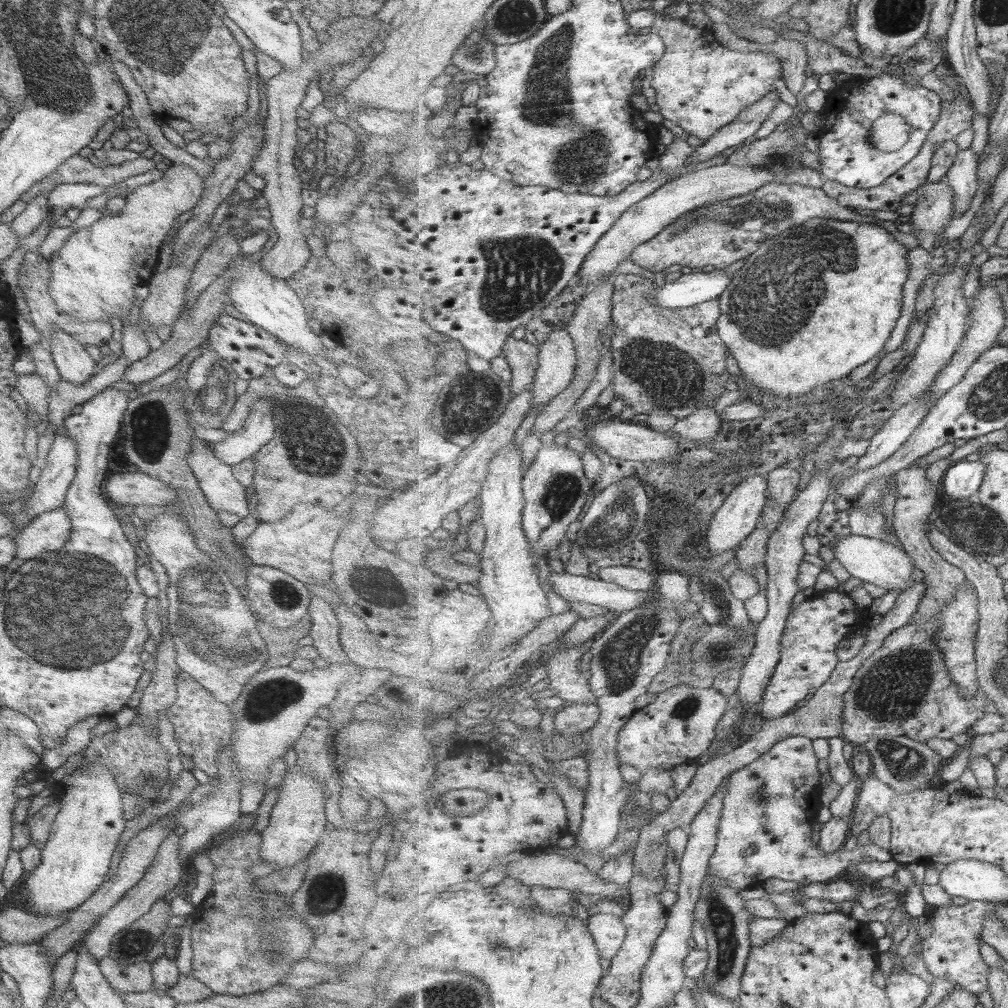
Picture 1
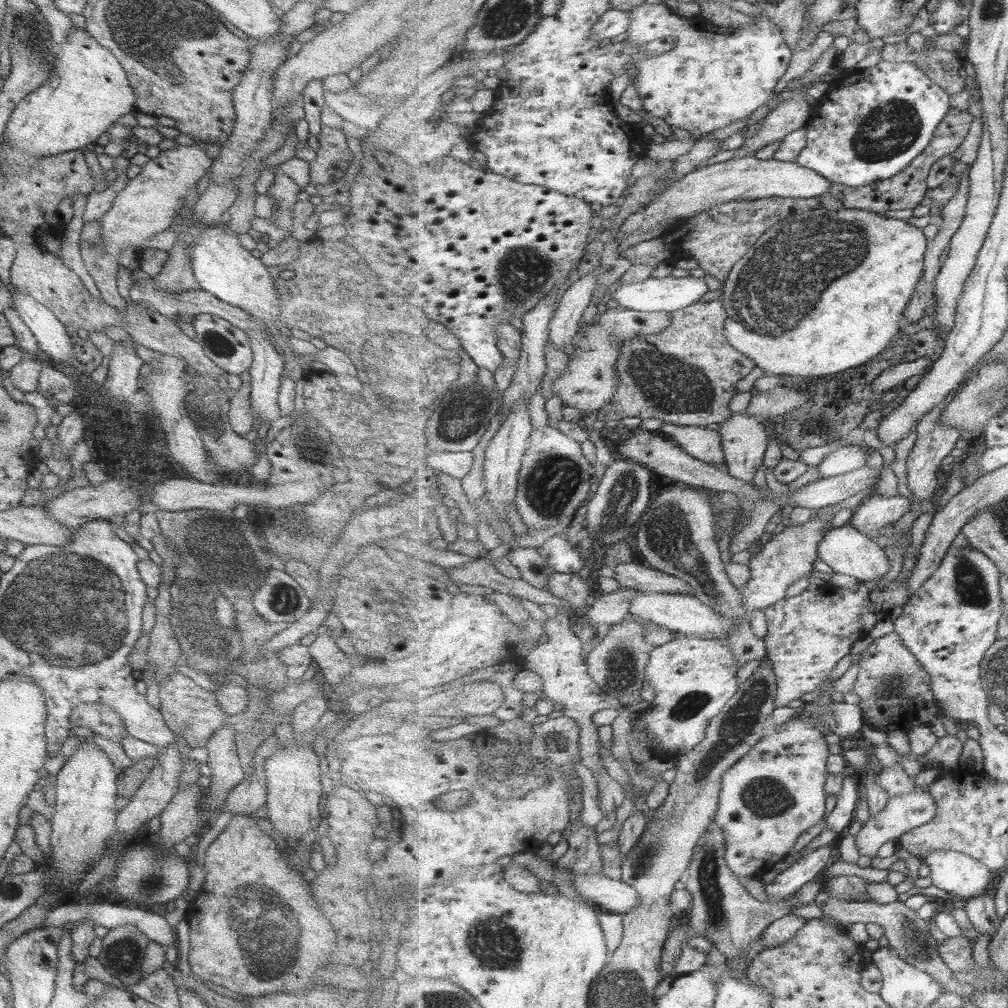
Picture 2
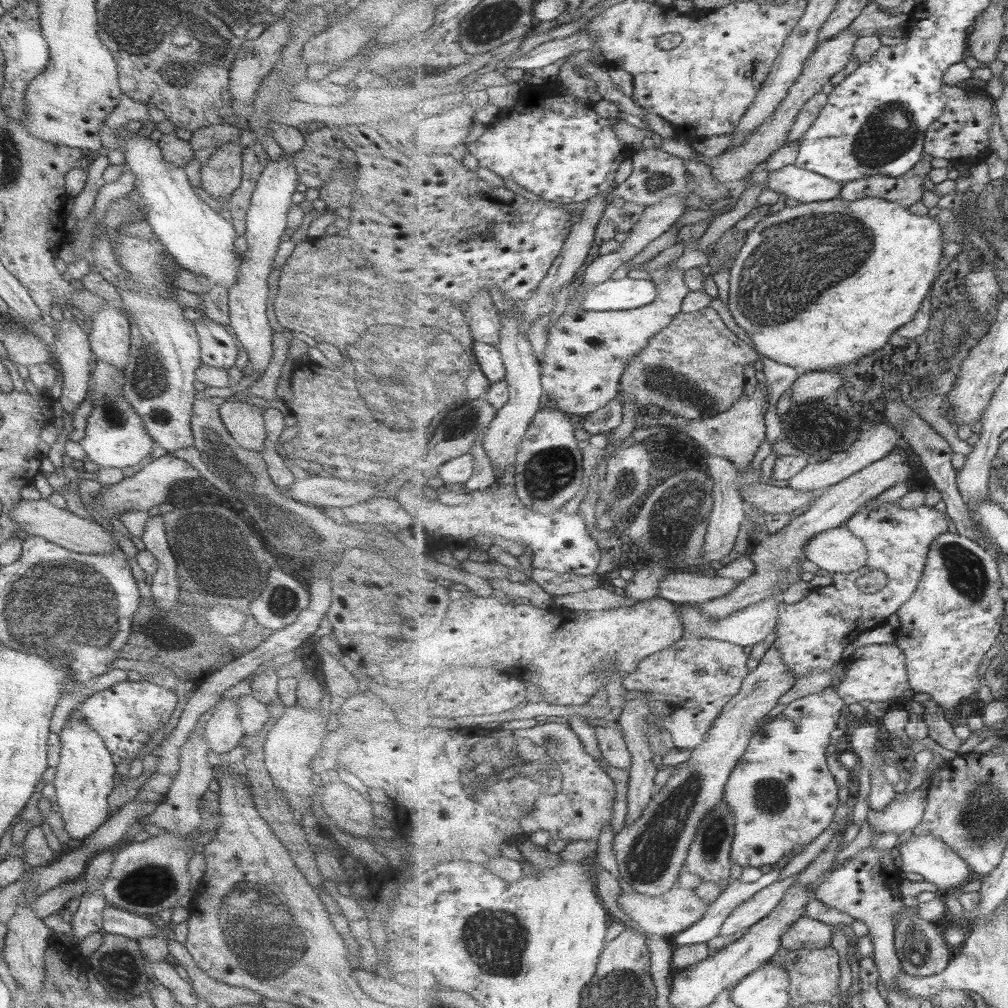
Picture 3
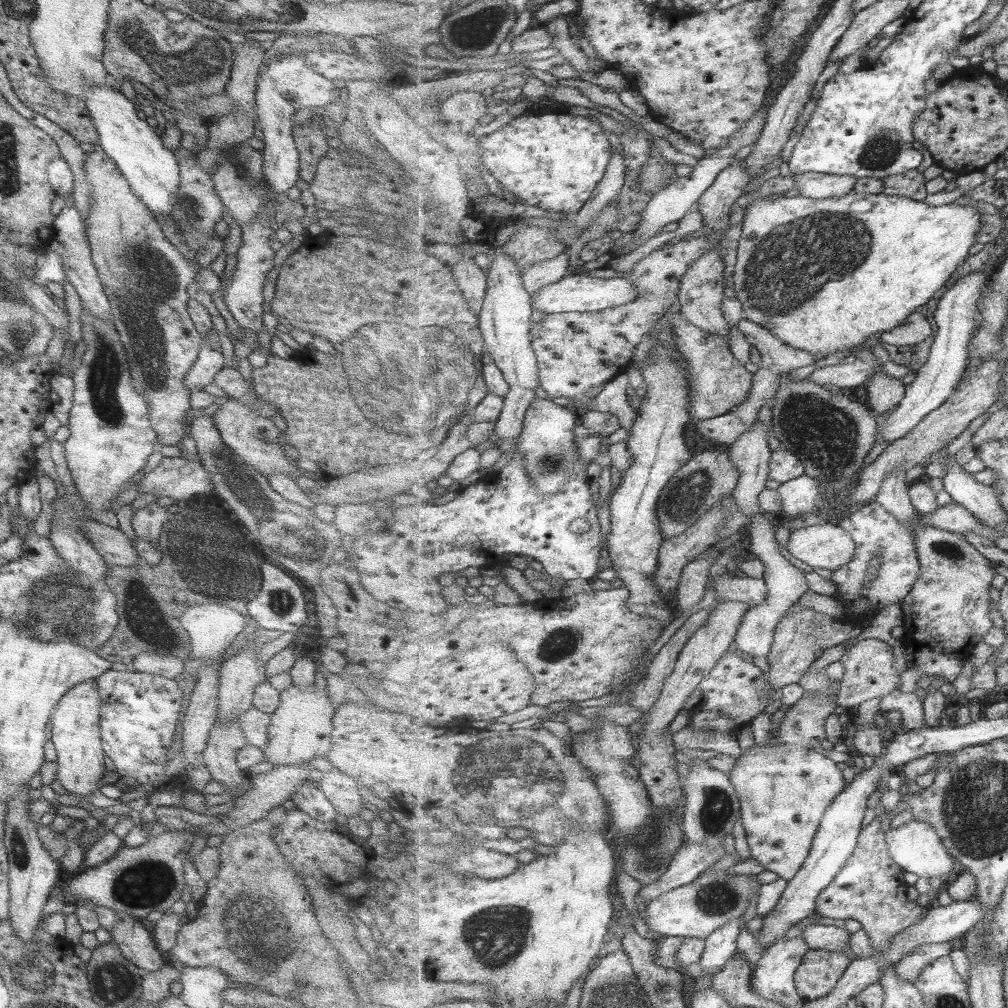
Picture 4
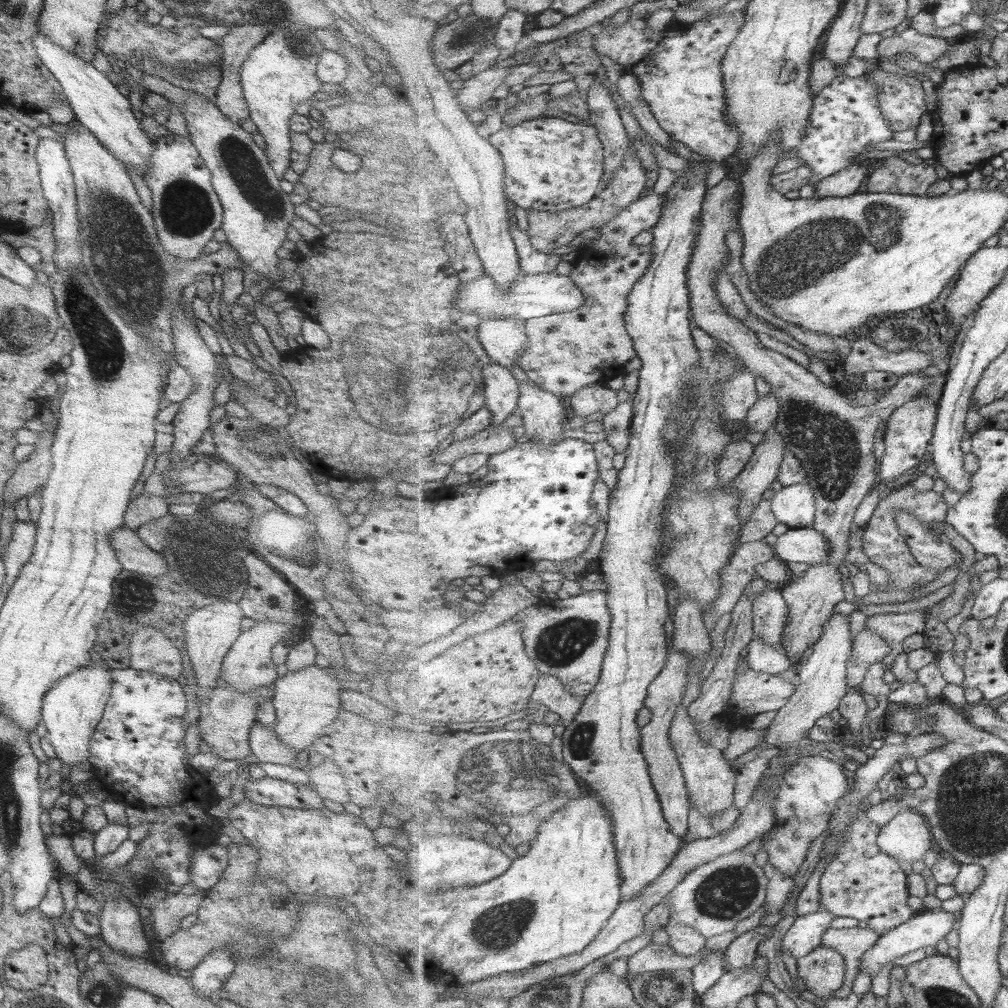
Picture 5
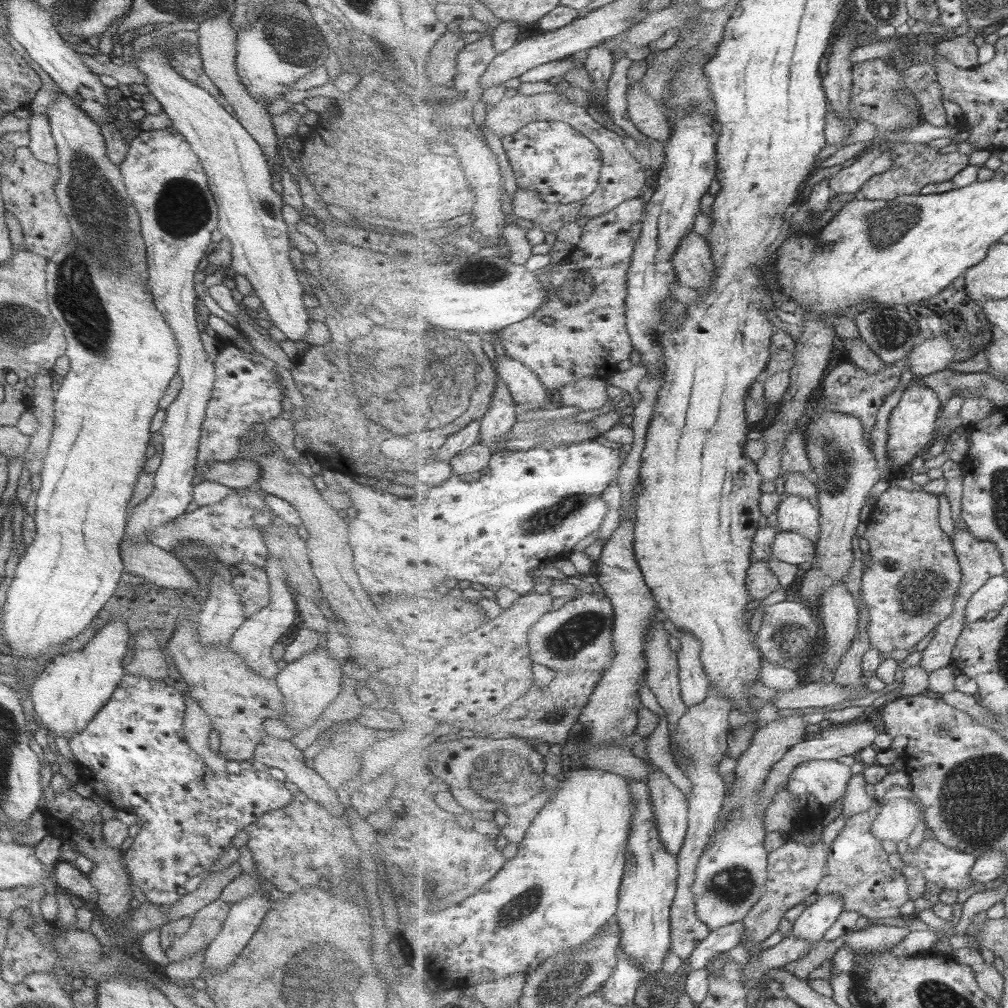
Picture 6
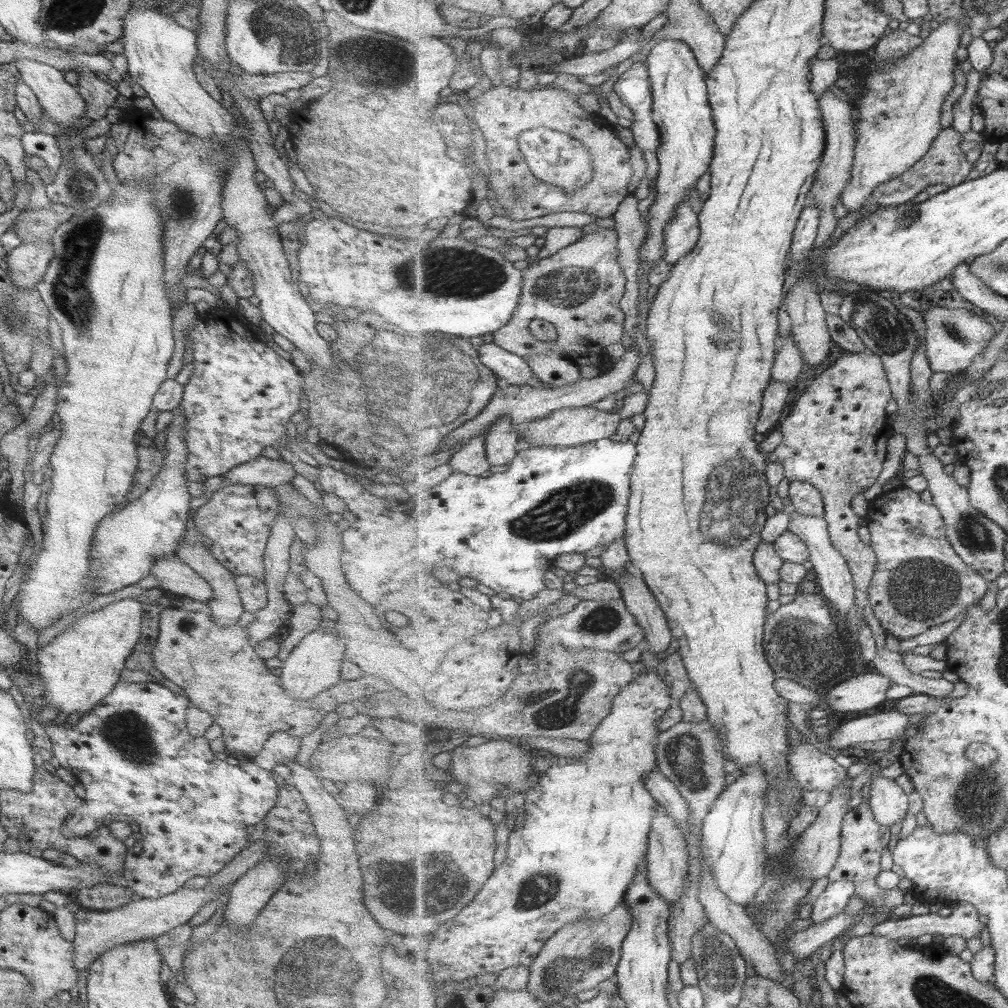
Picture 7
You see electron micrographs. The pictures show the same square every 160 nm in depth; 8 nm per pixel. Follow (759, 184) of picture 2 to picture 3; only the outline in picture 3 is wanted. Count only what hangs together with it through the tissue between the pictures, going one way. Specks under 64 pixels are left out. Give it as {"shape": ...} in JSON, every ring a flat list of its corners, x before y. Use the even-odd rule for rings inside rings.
{"shape":[[795,164,777,172,757,170,749,179,749,186,765,185,775,193,785,194,801,203,816,203,839,198,845,184,820,176,818,173,799,168]]}

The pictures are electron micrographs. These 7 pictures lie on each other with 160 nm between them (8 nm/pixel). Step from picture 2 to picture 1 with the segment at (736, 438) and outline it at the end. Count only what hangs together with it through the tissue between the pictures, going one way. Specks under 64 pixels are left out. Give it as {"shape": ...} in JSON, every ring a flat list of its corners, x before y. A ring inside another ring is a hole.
{"shape":[[759,474,750,475,742,479,723,500,723,504,712,514,706,530,705,542,712,555,733,550,739,546,759,524,759,519,766,502,768,493,768,479]]}

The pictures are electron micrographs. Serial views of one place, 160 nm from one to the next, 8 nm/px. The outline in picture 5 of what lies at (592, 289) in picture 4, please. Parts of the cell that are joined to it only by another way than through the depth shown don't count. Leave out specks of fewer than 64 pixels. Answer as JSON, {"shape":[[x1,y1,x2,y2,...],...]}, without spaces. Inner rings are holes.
{"shape":[[524,271,522,275,508,288,499,288,498,284,487,272,481,278,462,284,460,296,456,305,463,311,476,312,485,319,498,319,499,317,513,317,519,320,529,320,547,315,573,312,586,303,586,294,582,288,568,275,559,275,547,272,531,276]]}

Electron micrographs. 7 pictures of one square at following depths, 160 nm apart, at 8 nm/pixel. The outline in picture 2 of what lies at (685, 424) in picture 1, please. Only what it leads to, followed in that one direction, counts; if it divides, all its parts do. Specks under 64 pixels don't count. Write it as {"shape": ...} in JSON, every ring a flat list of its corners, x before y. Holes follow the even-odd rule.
{"shape":[[665,422,663,434,675,440,687,452,690,452,691,456,727,469,722,434,719,431,707,428,707,425,685,426]]}

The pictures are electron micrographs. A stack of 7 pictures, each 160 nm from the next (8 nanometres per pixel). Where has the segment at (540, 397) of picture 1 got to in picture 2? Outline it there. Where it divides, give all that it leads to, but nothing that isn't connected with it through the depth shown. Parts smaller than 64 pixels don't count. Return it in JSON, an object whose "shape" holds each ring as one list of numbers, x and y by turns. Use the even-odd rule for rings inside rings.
{"shape":[[600,265,591,273,575,281,563,294,556,306,554,317,549,323,548,342,559,351,565,352,566,346,572,344,579,330,579,322,591,304,593,292,600,274,609,266]]}

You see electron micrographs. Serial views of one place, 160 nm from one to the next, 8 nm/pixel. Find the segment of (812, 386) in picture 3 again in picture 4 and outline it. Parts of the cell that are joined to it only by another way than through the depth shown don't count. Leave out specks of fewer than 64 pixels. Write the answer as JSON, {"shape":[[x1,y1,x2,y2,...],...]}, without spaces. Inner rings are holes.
{"shape":[[855,359,853,363,841,363,817,369,811,376,811,380,815,380,817,385,829,388,835,386,837,388,857,388,857,386,865,385,865,380,869,374,875,374,875,361,866,361,866,359]]}

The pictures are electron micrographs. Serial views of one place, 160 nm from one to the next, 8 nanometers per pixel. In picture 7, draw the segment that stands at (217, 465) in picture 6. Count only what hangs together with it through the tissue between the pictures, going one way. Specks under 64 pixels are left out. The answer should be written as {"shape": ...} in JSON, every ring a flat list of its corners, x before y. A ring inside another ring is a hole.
{"shape":[[259,455,227,470,221,475,221,478,225,478,229,485,264,486,273,489,274,486,280,486,281,483,291,482,294,474,291,465,282,459,274,460]]}

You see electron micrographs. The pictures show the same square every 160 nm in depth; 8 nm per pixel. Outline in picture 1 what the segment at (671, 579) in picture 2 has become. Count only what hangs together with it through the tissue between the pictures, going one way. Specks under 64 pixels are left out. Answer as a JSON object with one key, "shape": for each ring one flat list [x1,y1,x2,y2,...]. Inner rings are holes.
{"shape":[[608,566,600,568,598,578,631,591,649,591,657,586,657,573,647,572,633,566]]}

